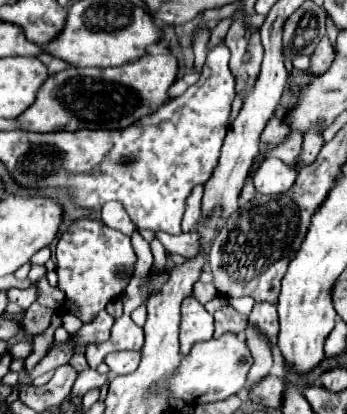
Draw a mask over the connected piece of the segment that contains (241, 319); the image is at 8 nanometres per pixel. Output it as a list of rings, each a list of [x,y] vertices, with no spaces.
[[[226,305],[220,311],[214,313],[216,319],[216,333],[214,335],[222,335],[224,331],[236,331],[238,335],[244,335],[244,327],[248,323],[246,315],[240,315],[234,307]]]

